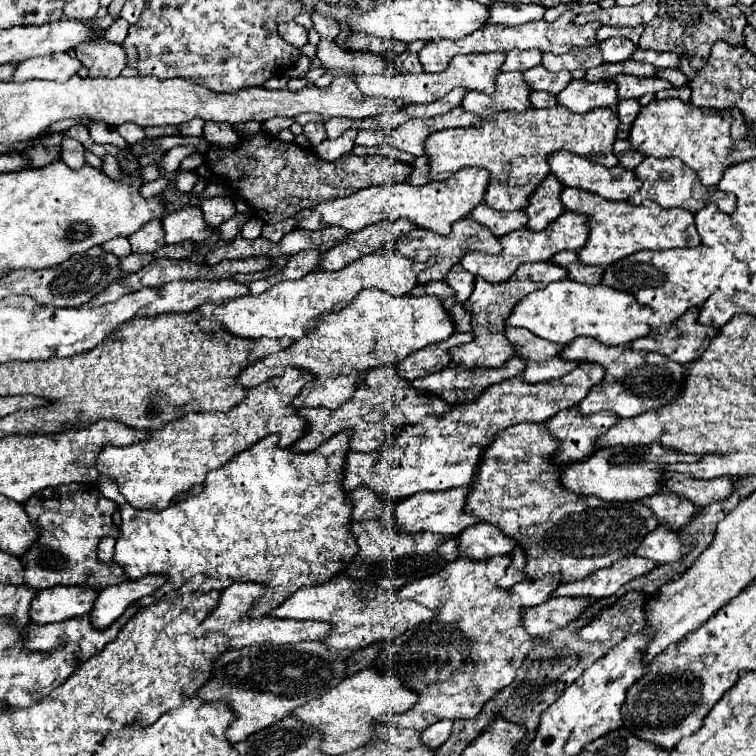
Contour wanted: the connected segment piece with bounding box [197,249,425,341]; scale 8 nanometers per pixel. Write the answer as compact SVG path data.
M395 249L387 251L377 251L371 253L341 271L315 271L305 275L299 281L281 281L273 285L269 291L253 297L241 297L241 299L231 299L225 301L223 305L203 305L197 309L199 317L199 327L203 331L211 329L211 317L219 321L229 333L245 339L257 339L257 337L271 337L271 339L281 339L281 337L291 337L291 339L301 339L307 331L315 329L319 317L333 313L335 309L341 309L347 305L361 289L383 289L389 295L403 297L407 295L413 287L419 285L417 275L425 269L423 263L411 261L403 257Z

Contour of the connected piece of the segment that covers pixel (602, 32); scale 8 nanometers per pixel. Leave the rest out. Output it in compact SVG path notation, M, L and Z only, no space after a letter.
M602 26L597 31L597 40L599 42L604 41L608 38L615 37L615 36L626 36L632 31L631 27L617 27L617 26Z

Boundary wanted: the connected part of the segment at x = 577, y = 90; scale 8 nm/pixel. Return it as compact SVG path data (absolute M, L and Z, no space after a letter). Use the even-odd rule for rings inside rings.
M573 79L559 95L559 103L573 113L587 113L597 107L617 107L617 85L611 79L589 83L585 79Z

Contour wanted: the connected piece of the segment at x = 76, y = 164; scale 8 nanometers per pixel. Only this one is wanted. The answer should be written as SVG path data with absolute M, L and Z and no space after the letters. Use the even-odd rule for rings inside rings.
M63 139L61 141L61 159L71 169L79 169L85 163L83 153L85 153L85 149L83 149L83 145L79 141L75 141L75 139Z

